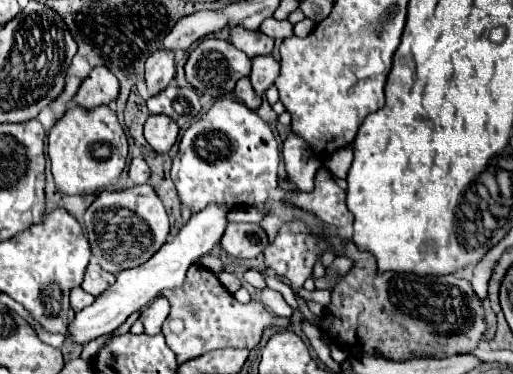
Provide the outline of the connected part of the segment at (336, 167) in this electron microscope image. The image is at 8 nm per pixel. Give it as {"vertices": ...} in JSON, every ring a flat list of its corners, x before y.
{"vertices":[[343,147,343,149,335,151,335,155,333,155,325,165,327,165,327,169,329,169,335,177,345,177,352,161,353,150,351,147]]}

